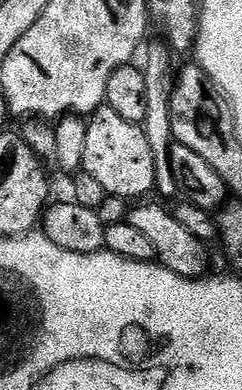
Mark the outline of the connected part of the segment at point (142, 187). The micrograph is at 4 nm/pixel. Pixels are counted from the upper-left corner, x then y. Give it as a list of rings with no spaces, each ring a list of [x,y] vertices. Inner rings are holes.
[[[106,106],[90,113],[87,120],[82,171],[97,178],[97,182],[105,186],[107,195],[119,196],[128,202],[138,201],[146,197],[143,196],[146,192],[151,194],[156,191],[153,152],[142,127],[133,122],[125,122],[117,110]]]

